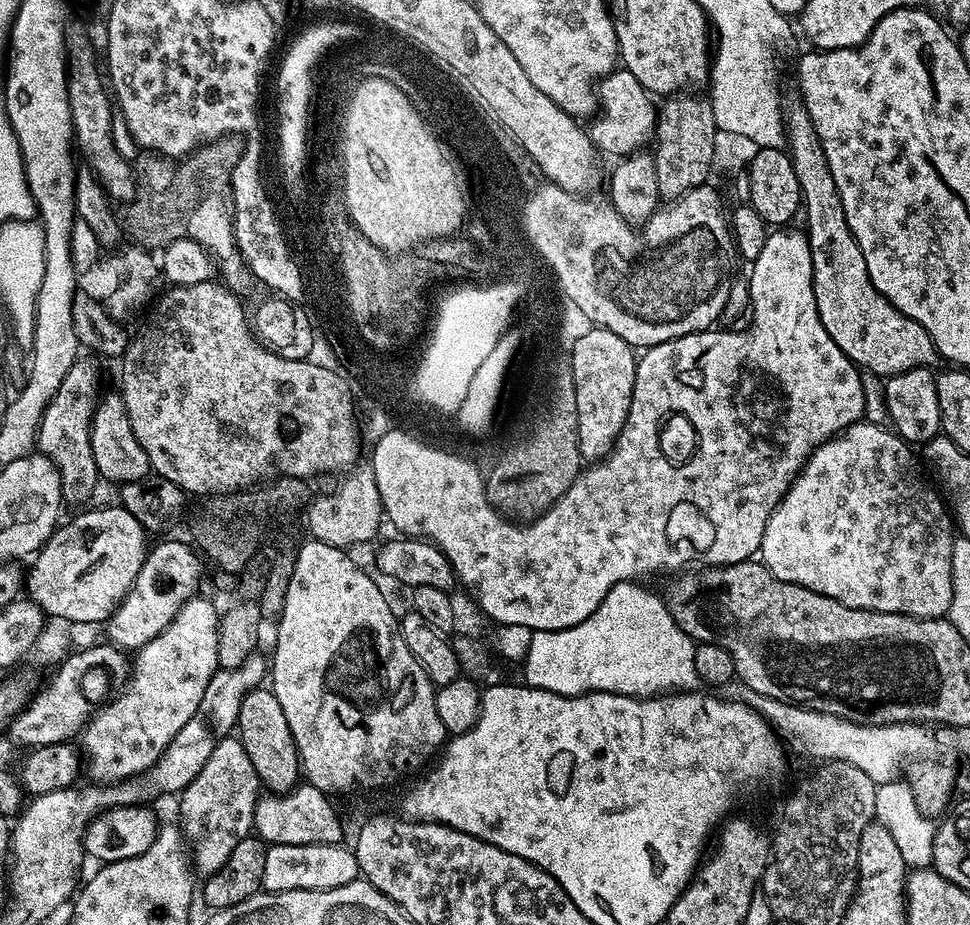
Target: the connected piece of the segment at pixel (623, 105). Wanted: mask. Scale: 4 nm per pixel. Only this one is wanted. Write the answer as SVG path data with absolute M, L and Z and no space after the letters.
M623 70L613 71L612 75L607 77L598 88L598 118L591 121L590 135L593 144L597 145L599 151L605 157L616 155L616 158L623 157L625 154L631 154L645 147L644 143L653 139L656 131L656 122L658 119L658 108L654 103L651 104L649 93L645 92L642 82L634 78L629 72Z

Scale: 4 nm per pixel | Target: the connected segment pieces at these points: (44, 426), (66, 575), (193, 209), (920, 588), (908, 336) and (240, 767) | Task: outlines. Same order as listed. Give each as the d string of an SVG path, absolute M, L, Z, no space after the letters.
M88 354L81 355L70 366L70 374L62 378L62 386L58 386L58 394L46 406L46 414L42 414L40 429L36 435L39 451L54 462L60 475L60 494L65 501L76 506L89 503L92 491L98 485L94 450L90 446L92 433L92 415L96 413L96 404L102 395L100 388L100 368L95 364L93 357Z
M124 507L91 508L77 511L80 513L69 524L61 523L52 533L52 537L35 553L31 561L32 569L26 572L27 599L33 600L44 612L45 617L66 620L73 626L103 625L108 621L112 611L126 598L130 586L134 586L134 578L138 578L138 570L142 570L146 551L146 529Z
M236 134L222 136L218 140L203 145L185 160L173 157L159 156L156 153L141 153L133 163L136 177L136 196L126 207L126 218L122 225L125 233L135 239L139 247L149 250L163 250L169 244L180 239L190 239L207 249L217 262L218 270L222 272L221 279L225 287L234 293L246 296L256 280L244 262L241 250L236 244L236 211L234 210L233 188L234 173L241 155L244 152L245 141Z
M867 422L852 424L839 436L821 444L770 514L770 522L766 522L758 556L770 574L858 610L917 616L923 620L947 617L954 594L954 520L941 493L924 481L911 451L895 431Z
M785 95L782 100L784 113L784 135L786 137L786 151L792 158L794 174L798 178L800 199L802 201L802 216L810 258L812 259L812 285L814 286L814 302L818 306L818 318L822 326L826 326L826 334L834 338L838 350L846 354L857 368L865 373L887 378L897 376L911 368L926 368L935 365L938 353L930 334L914 322L914 318L906 318L885 296L870 282L870 274L866 270L866 258L862 258L862 250L846 222L846 214L842 210L842 198L838 194L838 186L834 176L830 174L830 166L826 162L826 154L822 144L818 142L818 134L814 124L810 122L810 114L806 114L806 106L795 95Z
M235 735L218 742L218 746L214 746L214 754L206 758L206 766L198 770L194 782L190 782L190 786L186 786L178 796L180 800L178 824L190 849L190 863L199 875L201 872L201 877L207 878L222 870L222 866L226 866L226 858L230 858L230 853L234 851L234 846L238 846L242 838L253 835L254 810L261 795L262 785L254 770L254 762L250 762L250 754L246 754L246 746L242 746L242 742Z

